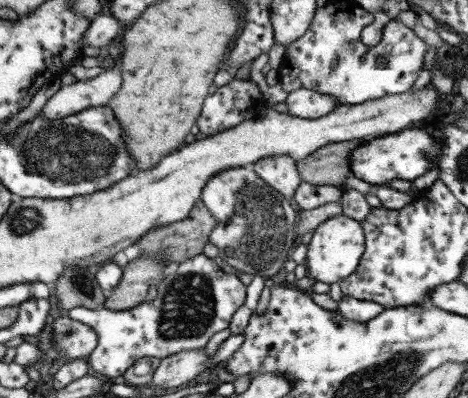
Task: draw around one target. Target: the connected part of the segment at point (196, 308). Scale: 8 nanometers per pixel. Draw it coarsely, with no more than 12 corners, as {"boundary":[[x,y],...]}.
{"boundary":[[205,255],[129,310],[75,307],[92,372],[204,349],[246,286]]}

